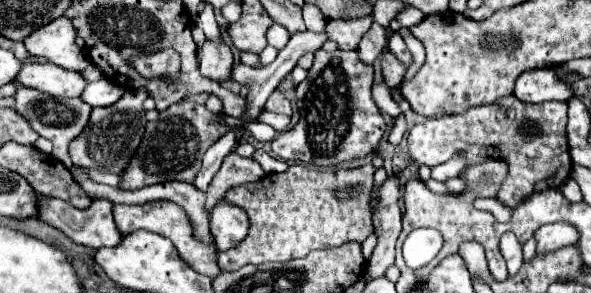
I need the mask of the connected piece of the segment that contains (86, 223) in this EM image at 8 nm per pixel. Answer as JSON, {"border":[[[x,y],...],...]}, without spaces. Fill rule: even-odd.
{"border":[[[38,196],[38,218],[58,230],[62,230],[70,240],[76,244],[84,244],[88,248],[100,248],[100,246],[116,246],[122,238],[122,234],[116,230],[114,218],[112,218],[112,202],[108,200],[94,200],[88,208],[72,208],[68,202],[52,196]]]}

